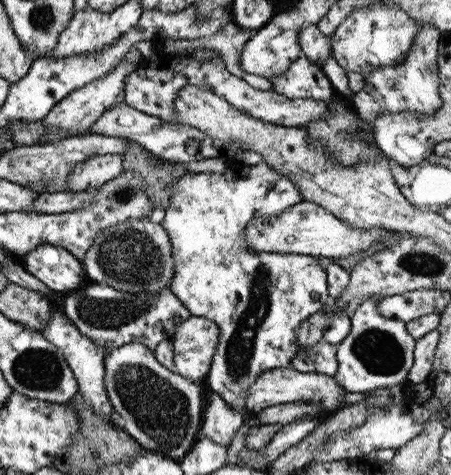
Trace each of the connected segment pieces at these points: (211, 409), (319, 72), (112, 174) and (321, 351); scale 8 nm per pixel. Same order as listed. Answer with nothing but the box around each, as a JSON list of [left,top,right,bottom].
[[200,381,244,448],[268,54,335,101],[67,154,126,192],[290,341,339,377]]

